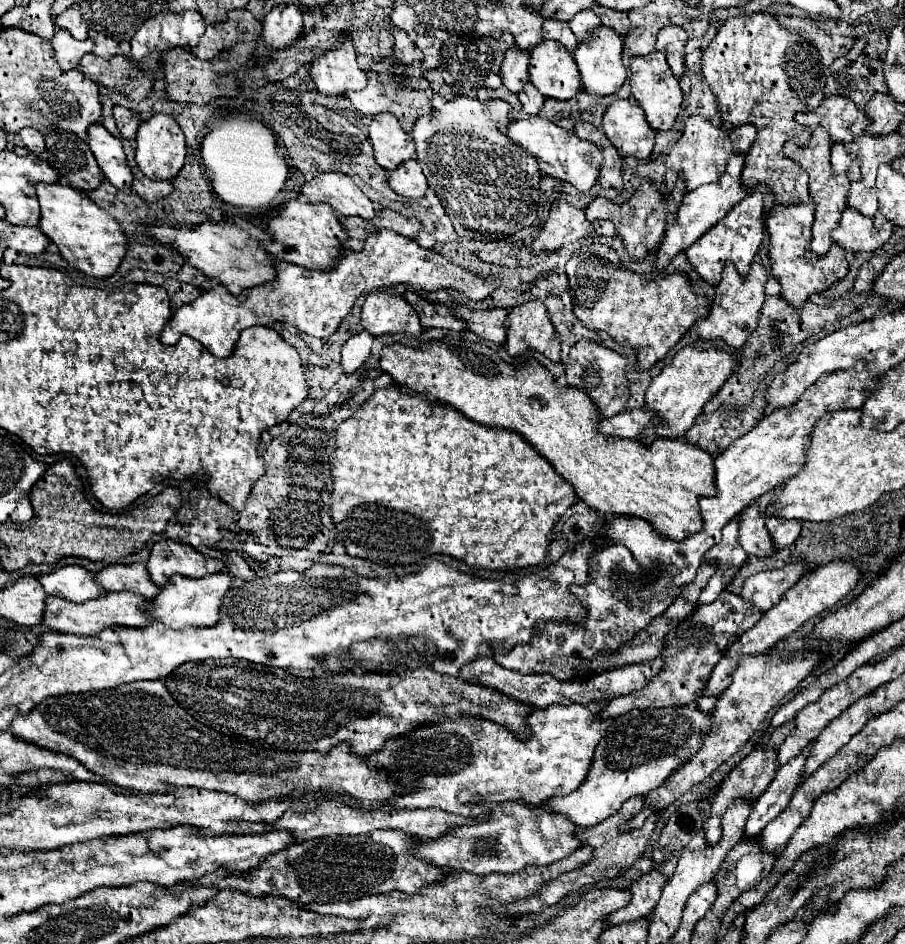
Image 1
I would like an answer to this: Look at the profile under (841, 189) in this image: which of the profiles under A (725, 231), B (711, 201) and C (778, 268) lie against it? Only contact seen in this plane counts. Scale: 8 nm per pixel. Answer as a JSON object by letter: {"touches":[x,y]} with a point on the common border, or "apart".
{"A":"apart","B":"apart","C":{"touches":[811,232]}}

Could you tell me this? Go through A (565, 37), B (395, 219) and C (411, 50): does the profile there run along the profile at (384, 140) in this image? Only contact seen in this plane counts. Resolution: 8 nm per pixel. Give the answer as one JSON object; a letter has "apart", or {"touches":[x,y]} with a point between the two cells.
{"A":"apart","B":"apart","C":"apart"}

